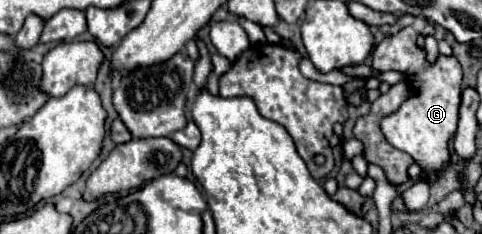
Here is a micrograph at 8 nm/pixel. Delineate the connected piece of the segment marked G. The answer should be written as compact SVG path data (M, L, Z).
M405 26L395 36L387 36L383 42L375 46L373 52L373 70L395 70L401 72L409 84L409 98L399 106L397 112L389 114L381 122L381 130L387 138L387 142L407 152L413 162L421 168L425 174L417 182L411 184L403 192L407 210L421 210L429 200L429 188L431 188L431 174L441 172L451 162L451 140L457 130L457 108L461 102L461 64L457 58L439 54L435 62L427 60L427 50L417 46L417 32L413 26Z

